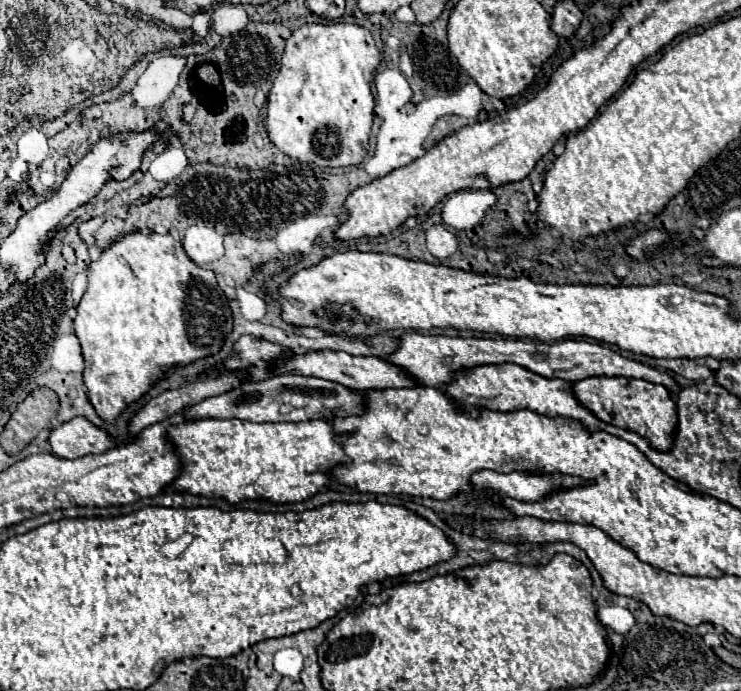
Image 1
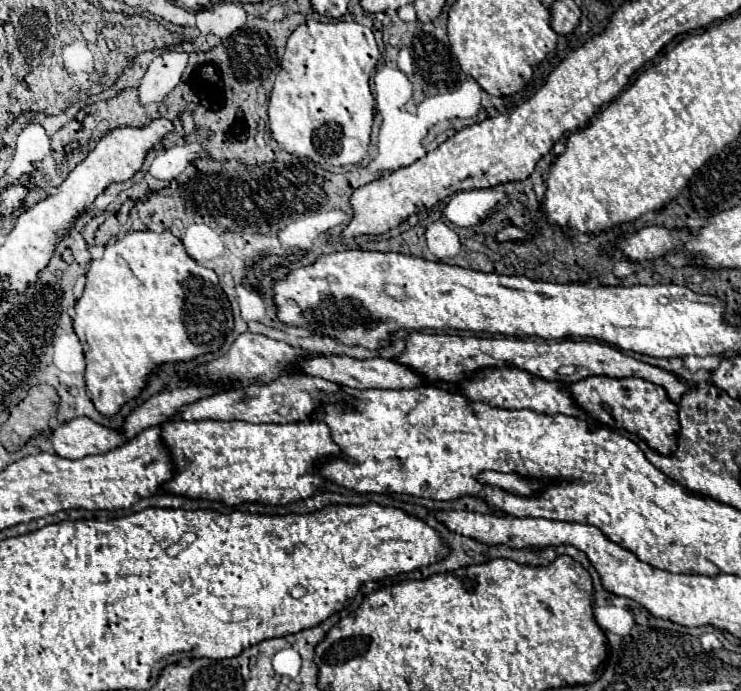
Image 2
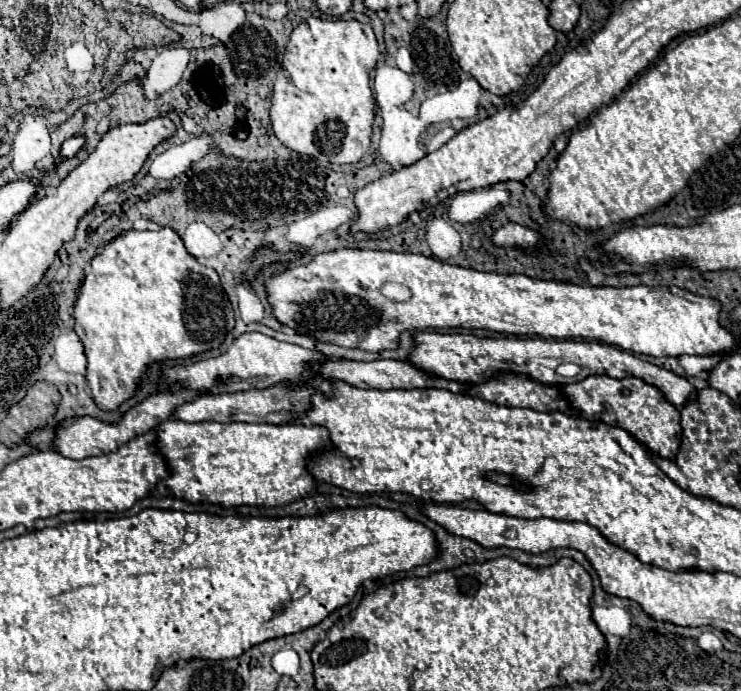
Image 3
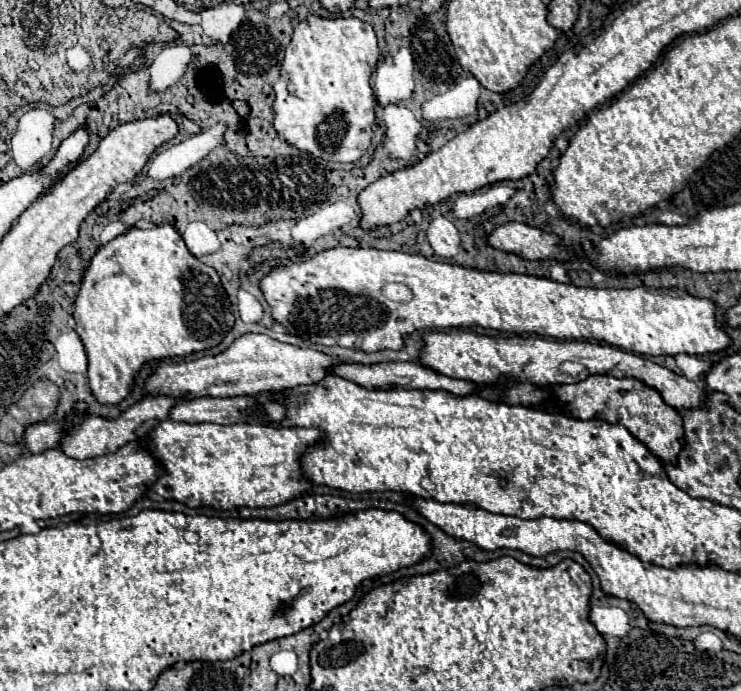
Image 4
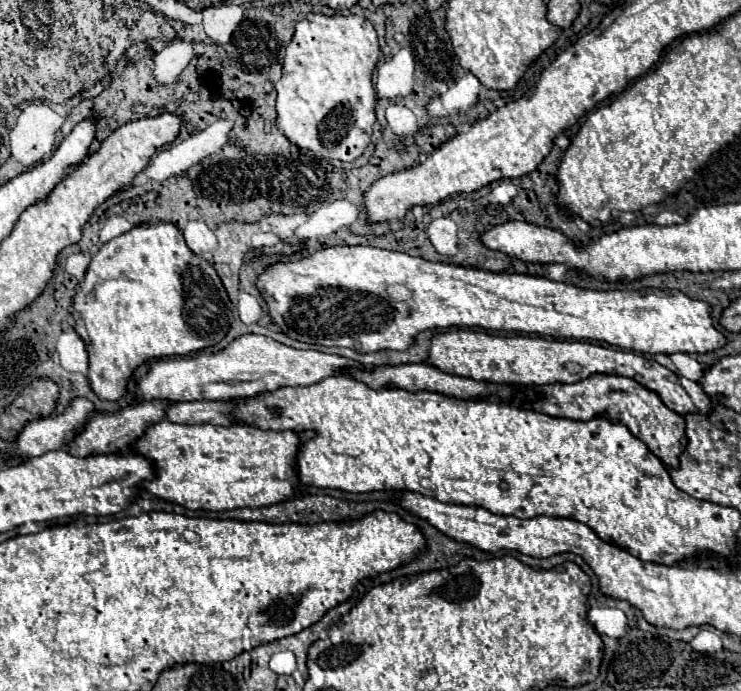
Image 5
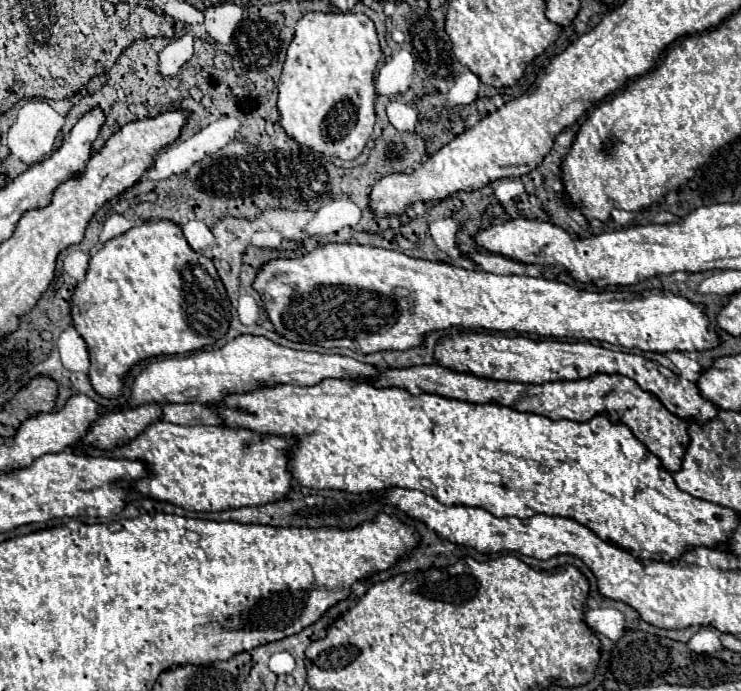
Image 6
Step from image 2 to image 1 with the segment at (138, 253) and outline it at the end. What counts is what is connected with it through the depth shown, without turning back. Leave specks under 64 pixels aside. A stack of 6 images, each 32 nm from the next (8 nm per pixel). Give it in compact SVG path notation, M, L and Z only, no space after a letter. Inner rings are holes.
M130 232L112 242L102 258L90 264L88 288L76 306L76 312L74 330L86 360L84 384L92 406L106 422L114 422L130 402L136 402L162 378L162 372L168 366L190 364L192 360L216 354L232 332L232 310L226 294L218 288L214 272L192 262L184 252L182 242L172 234Z

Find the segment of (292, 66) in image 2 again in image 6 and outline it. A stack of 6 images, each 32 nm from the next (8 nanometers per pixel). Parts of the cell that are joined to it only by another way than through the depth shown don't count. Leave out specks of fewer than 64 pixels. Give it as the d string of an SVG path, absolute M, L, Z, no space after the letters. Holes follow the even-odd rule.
M306 12L288 46L278 84L280 124L298 144L324 156L354 160L376 122L374 72L382 56L374 22L356 12Z

